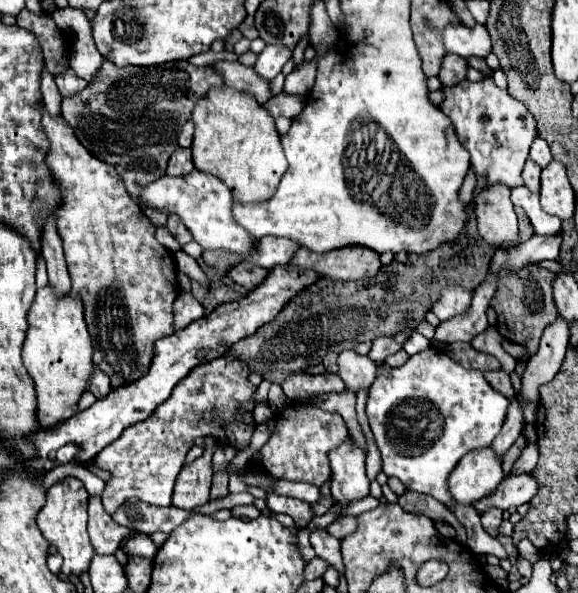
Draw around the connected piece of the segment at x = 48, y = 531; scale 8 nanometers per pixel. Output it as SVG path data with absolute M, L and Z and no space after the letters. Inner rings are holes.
M66 477L46 491L46 505L38 513L38 527L42 535L64 557L64 565L60 569L64 575L80 577L82 573L88 571L90 559L94 557L94 547L86 531L86 523L88 523L86 509L88 509L88 491L84 489L84 483L80 479Z

